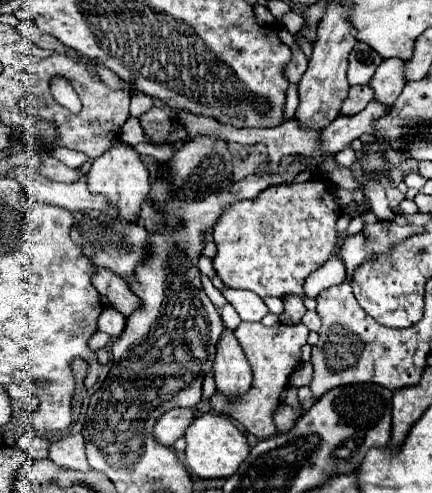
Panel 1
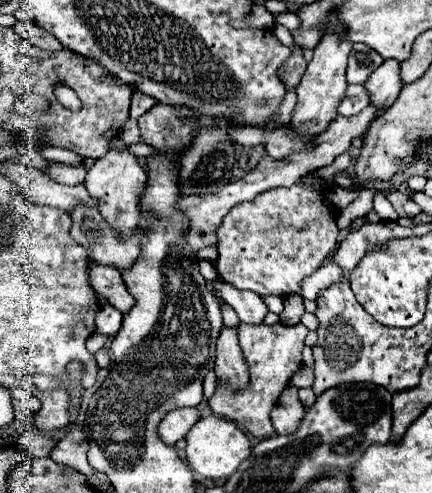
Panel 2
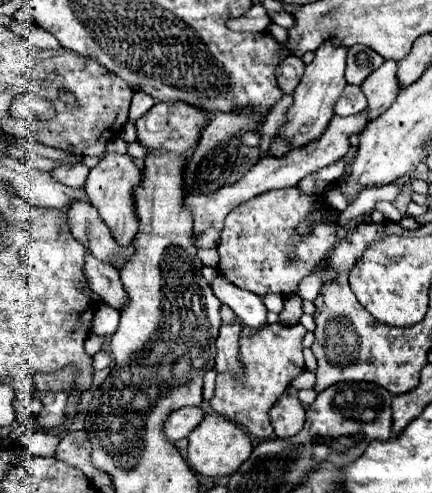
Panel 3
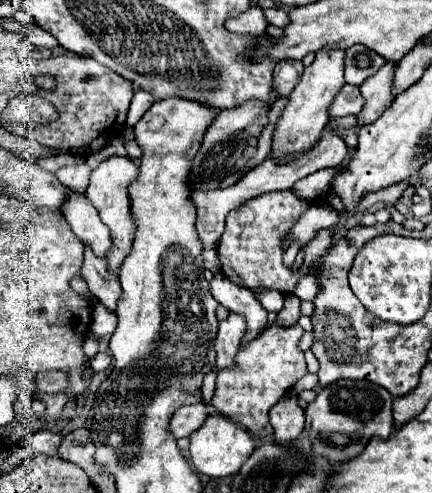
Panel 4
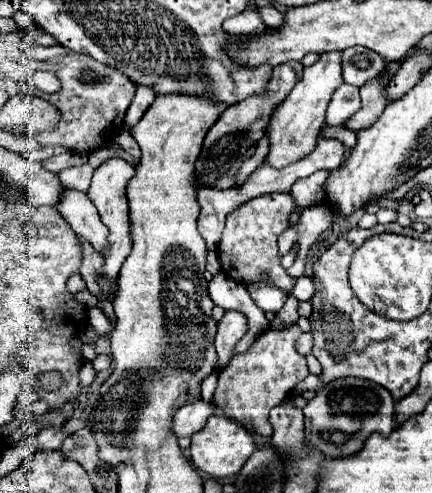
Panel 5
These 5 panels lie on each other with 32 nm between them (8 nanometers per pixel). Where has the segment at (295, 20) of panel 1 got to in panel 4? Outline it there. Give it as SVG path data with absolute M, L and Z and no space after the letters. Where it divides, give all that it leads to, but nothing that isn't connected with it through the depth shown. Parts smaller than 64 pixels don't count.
M270 8L270 10L264 10L264 16L268 18L270 24L280 26L280 28L286 28L286 26L290 24L290 18L288 18L288 14L286 14L284 10L274 10L274 8Z

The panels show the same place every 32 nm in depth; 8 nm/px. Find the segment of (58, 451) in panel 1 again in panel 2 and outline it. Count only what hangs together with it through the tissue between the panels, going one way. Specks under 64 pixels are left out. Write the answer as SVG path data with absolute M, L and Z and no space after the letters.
M68 432L50 452L50 458L56 464L74 468L82 474L94 474L94 470L90 468L88 460L86 460L86 450L88 450L88 442L86 436L82 432Z

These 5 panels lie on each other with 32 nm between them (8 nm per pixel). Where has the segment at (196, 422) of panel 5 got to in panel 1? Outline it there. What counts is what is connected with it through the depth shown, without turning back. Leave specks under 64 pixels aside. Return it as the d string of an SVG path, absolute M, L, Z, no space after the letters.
M176 408L176 410L164 412L158 418L158 422L154 424L154 438L164 446L172 446L180 436L184 436L184 432L192 420L194 420L192 410Z

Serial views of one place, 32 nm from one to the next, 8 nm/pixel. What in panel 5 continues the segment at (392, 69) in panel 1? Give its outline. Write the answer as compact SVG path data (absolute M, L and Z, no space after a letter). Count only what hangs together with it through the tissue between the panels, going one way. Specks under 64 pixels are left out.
M384 68L384 72L376 76L376 80L368 80L368 84L360 86L362 108L348 120L346 128L360 130L360 128L372 126L390 102L386 98L386 92L388 92L388 70Z

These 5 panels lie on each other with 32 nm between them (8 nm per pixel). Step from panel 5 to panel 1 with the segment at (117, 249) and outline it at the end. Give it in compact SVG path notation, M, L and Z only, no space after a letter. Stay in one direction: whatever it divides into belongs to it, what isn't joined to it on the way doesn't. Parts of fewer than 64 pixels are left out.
M126 142L112 144L108 148L108 152L98 156L92 162L92 168L90 168L88 176L86 176L86 182L88 182L90 192L104 194L108 198L110 206L114 206L114 208L110 208L106 212L106 216L112 218L112 220L122 218L122 220L128 220L128 222L136 222L140 204L144 204L144 200L150 194L150 174L148 174L148 168L144 164L142 156L134 150L134 146L130 146Z

